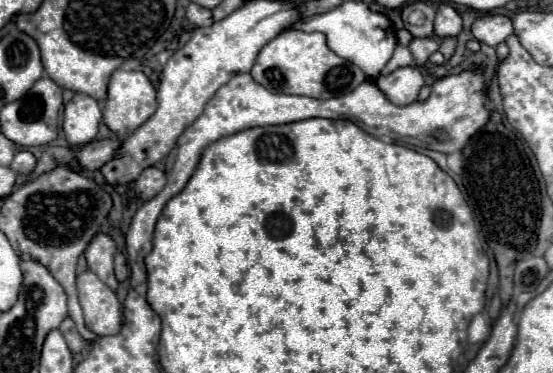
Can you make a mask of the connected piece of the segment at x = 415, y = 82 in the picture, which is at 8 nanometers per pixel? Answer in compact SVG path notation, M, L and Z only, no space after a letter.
M400 67L376 79L376 85L394 105L408 105L418 99L418 93L424 85L424 77L416 67Z

